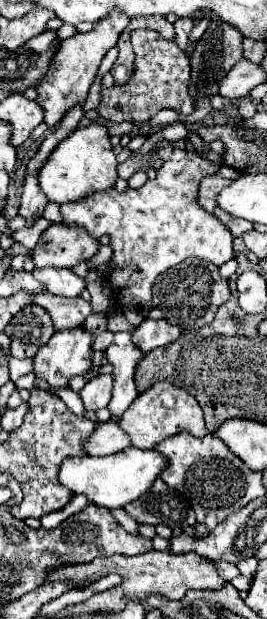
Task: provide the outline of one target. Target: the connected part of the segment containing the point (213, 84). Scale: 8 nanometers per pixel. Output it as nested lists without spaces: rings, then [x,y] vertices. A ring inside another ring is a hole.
[[[213,18],[207,32],[201,36],[201,40],[197,42],[197,48],[191,56],[191,84],[189,84],[189,94],[193,96],[195,100],[195,106],[197,110],[191,114],[191,116],[185,116],[183,122],[201,122],[205,116],[213,114],[213,108],[209,104],[209,96],[217,94],[219,92],[219,82],[223,80],[223,76],[227,76],[227,72],[243,58],[243,48],[241,48],[241,32],[219,20],[219,18]]]

